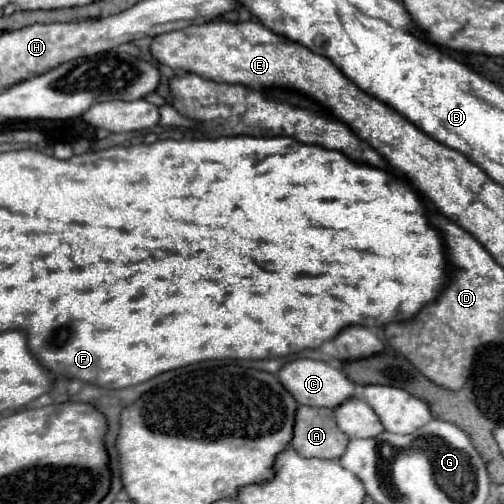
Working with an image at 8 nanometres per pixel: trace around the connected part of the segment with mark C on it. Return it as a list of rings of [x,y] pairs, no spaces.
[[[294,359],[294,361],[286,363],[278,371],[278,379],[282,381],[282,385],[286,385],[286,389],[290,389],[292,397],[300,405],[310,405],[310,407],[332,407],[334,409],[356,393],[356,385],[352,381],[348,381],[340,369],[336,369],[324,361],[314,361],[314,359]]]

